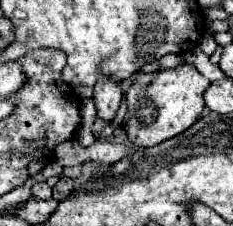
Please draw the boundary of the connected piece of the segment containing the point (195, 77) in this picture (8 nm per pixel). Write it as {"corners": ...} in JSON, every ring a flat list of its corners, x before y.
{"corners":[[181,63,175,69,165,69,163,73,137,73,135,83,127,91,127,115,125,131,133,145,153,147,171,139,185,129,189,129,205,107,203,93,209,87,209,79,203,77,193,65]]}

